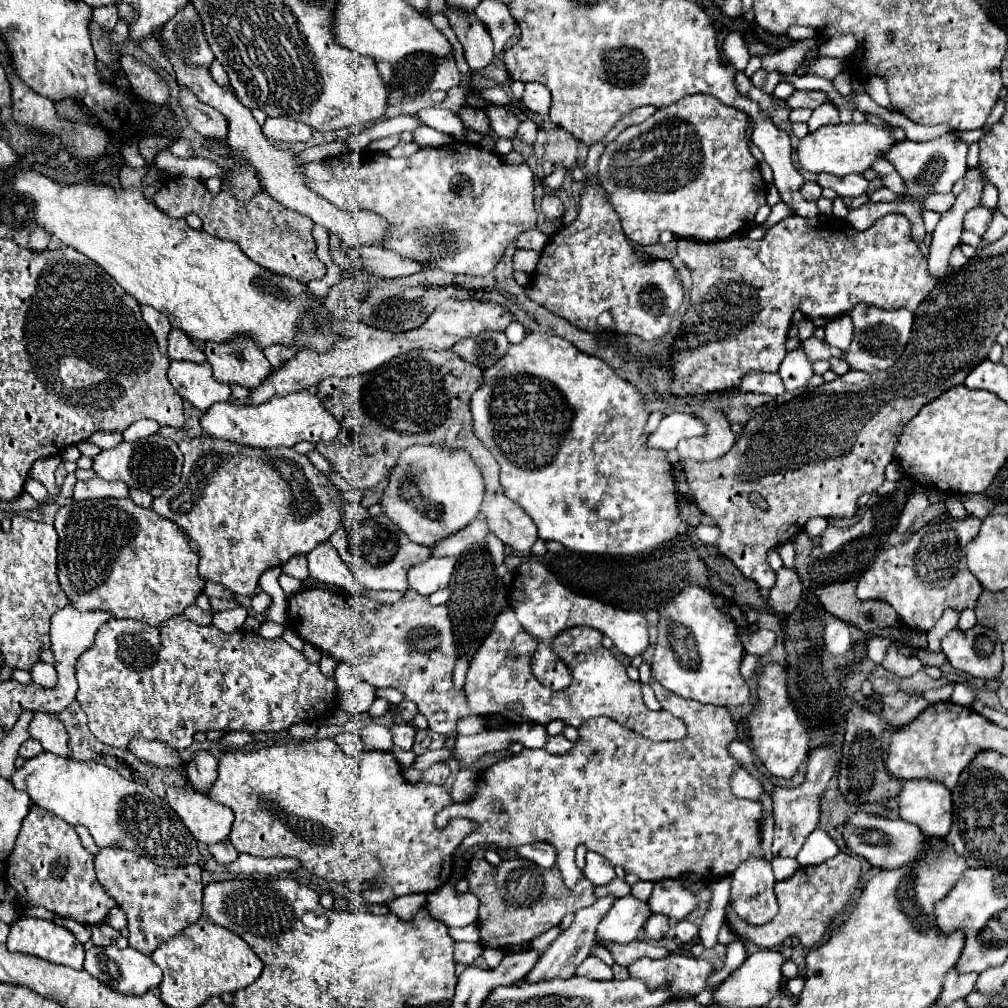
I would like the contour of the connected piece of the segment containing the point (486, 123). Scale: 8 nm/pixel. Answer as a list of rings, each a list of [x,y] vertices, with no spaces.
[[[464,107],[458,111],[460,119],[464,121],[464,125],[470,129],[470,131],[476,131],[484,137],[492,135],[492,127],[490,127],[490,119],[488,115],[482,111],[482,109],[474,109],[474,107]]]

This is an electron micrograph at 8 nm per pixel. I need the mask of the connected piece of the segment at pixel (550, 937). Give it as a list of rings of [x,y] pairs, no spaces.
[[[560,925],[558,927],[552,927],[552,929],[548,929],[546,933],[542,933],[540,937],[536,937],[534,941],[532,941],[532,945],[534,945],[534,949],[546,949],[558,935],[562,933],[562,929],[560,929]]]

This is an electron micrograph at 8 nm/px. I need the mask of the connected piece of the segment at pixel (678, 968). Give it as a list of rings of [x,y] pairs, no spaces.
[[[672,953],[664,959],[638,959],[630,967],[630,977],[642,979],[648,989],[668,987],[674,997],[698,995],[706,989],[708,977],[714,973],[710,961]]]

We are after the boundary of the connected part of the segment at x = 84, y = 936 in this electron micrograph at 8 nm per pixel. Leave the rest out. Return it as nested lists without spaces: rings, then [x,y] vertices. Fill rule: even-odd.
[[[56,917],[54,919],[58,925],[62,925],[62,927],[66,927],[80,943],[86,943],[86,941],[90,941],[90,937],[92,937],[92,927],[88,927],[88,925],[84,925],[84,923],[78,923],[78,921],[72,921],[72,919],[62,919],[62,917]]]

